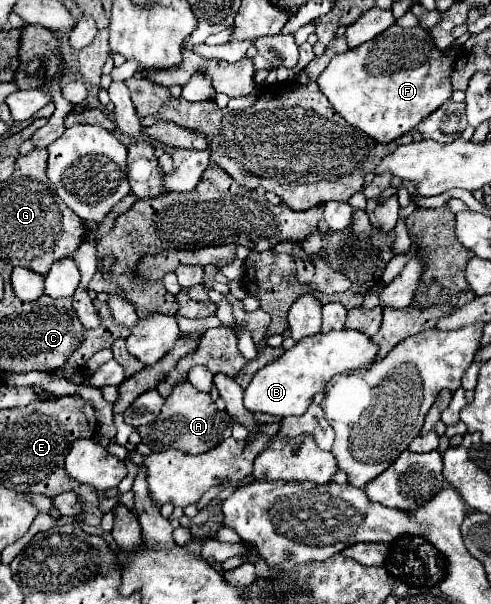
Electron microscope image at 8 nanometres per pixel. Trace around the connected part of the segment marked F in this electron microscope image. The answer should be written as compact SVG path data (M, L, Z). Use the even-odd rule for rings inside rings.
M390 27L382 35L356 49L336 55L318 79L320 91L350 125L378 143L390 143L412 131L424 117L436 111L452 95L452 59L442 53L422 27ZM408 63L420 63L408 69Z

